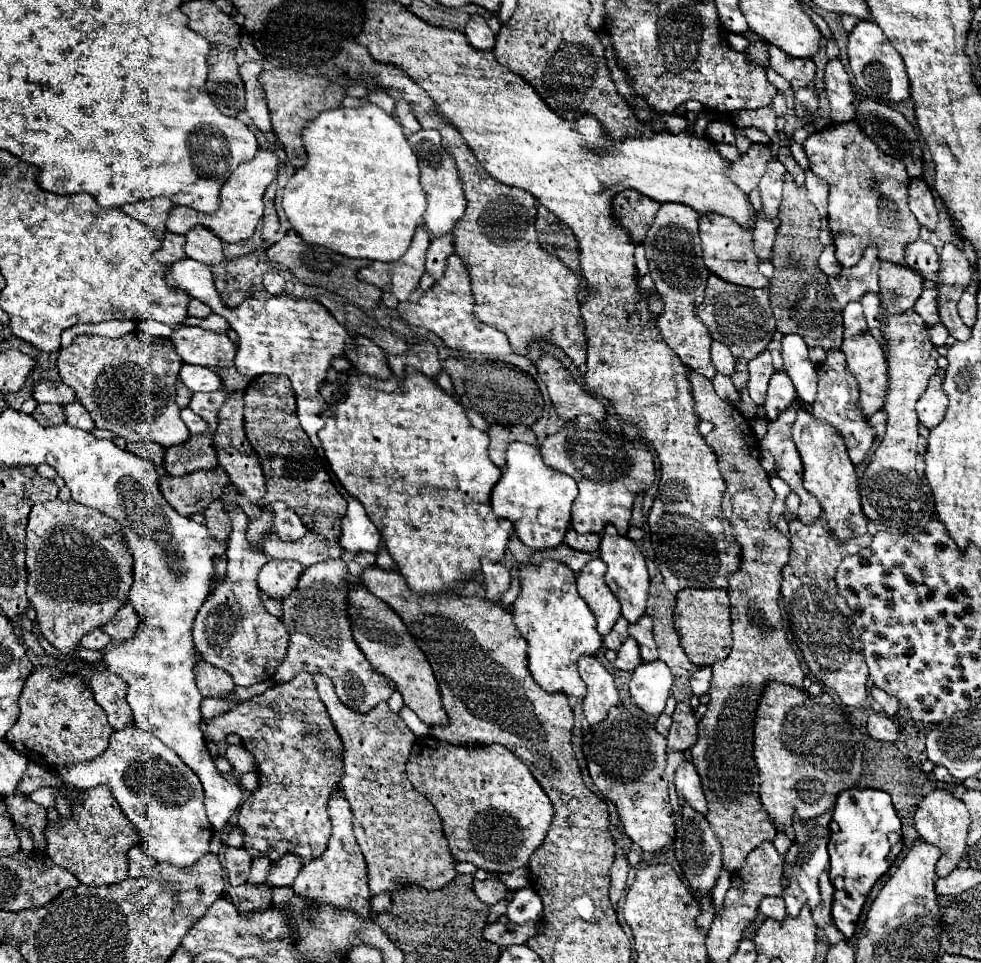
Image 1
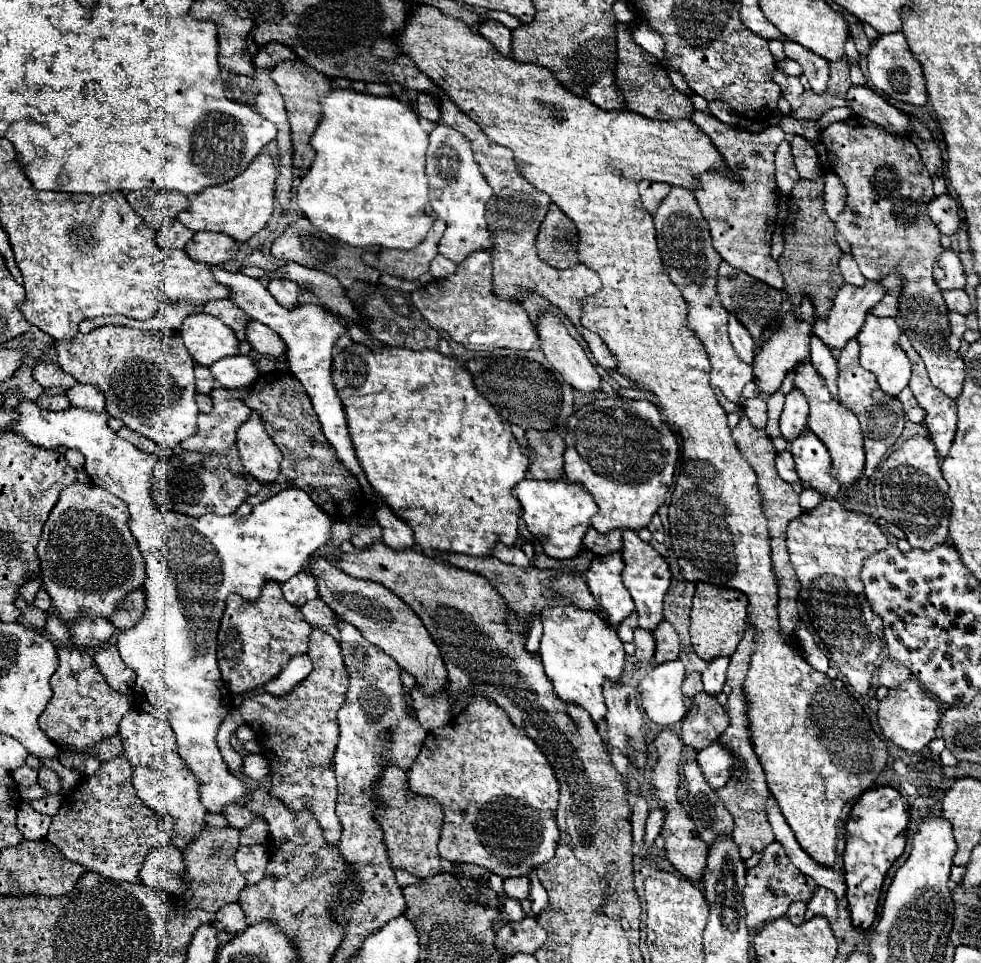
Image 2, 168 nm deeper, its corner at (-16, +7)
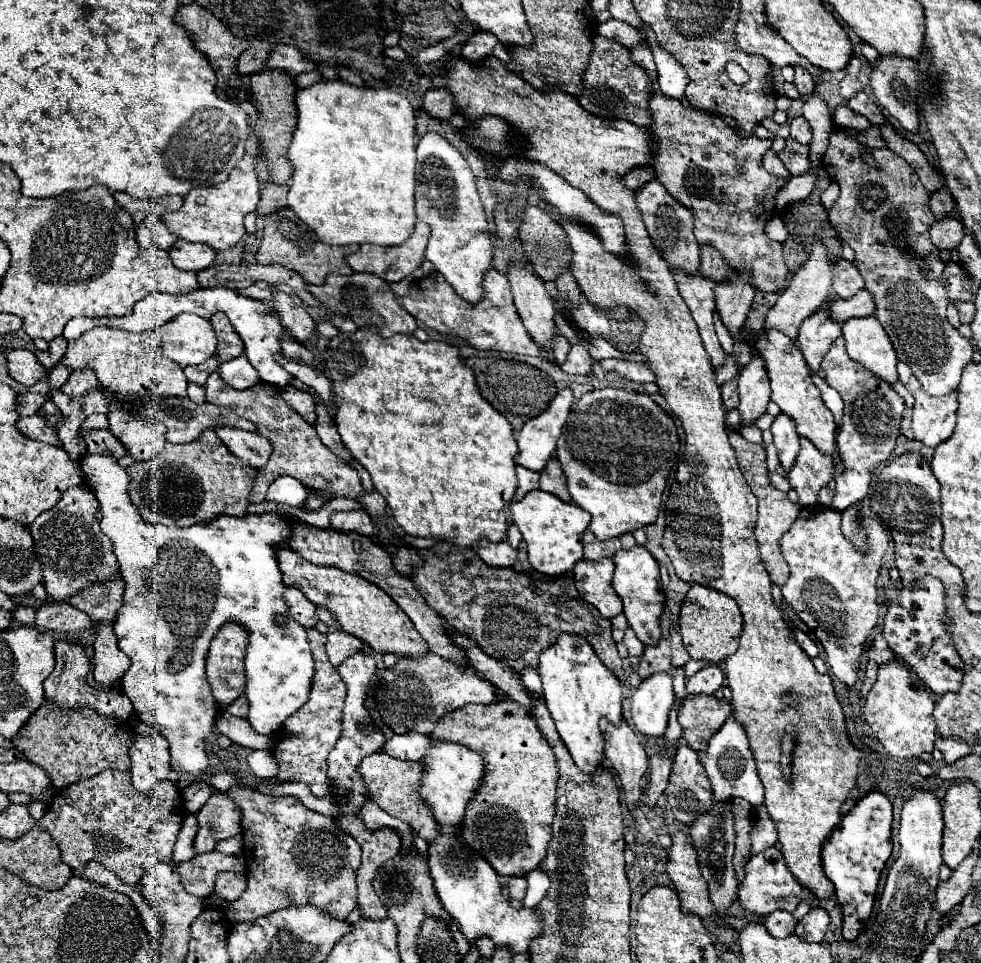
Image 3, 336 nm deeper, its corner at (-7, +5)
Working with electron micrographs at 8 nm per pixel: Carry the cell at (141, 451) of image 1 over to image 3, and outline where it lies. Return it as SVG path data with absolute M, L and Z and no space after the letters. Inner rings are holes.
M109 429L87 433L85 435L85 443L87 443L87 449L93 451L93 453L97 449L109 449L115 457L127 457L129 455L129 451L123 449L123 443Z

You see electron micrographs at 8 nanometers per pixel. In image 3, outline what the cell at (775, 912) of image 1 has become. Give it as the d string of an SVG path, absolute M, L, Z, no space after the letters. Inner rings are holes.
M775 911L765 919L765 927L769 929L769 933L773 933L775 937L787 937L795 931L795 917L789 911Z

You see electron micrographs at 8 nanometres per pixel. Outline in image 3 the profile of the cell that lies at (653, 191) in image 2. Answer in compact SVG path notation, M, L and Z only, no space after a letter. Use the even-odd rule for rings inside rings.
M647 167L647 169L633 169L631 173L627 173L627 177L623 177L623 185L631 191L639 191L645 183L655 179L655 169Z

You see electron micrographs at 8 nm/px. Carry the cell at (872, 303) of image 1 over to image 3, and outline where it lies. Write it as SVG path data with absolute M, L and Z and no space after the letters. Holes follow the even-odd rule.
M899 361L899 381L913 393L913 437L919 439L927 447L937 447L945 439L951 437L955 427L955 411L957 411L957 393L949 393L943 397L927 395L921 389L921 383L911 373L909 365Z

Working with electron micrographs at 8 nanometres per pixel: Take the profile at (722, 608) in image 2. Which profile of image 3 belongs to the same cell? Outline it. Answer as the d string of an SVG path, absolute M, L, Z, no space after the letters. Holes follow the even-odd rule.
M693 585L683 601L679 627L681 627L685 649L691 655L691 659L705 659L711 663L721 663L731 653L735 653L743 619L741 619L741 611L737 603L731 597L715 589L707 589L703 585Z

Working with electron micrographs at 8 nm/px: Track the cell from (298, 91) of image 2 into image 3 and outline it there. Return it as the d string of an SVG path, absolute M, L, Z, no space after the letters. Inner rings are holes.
M263 69L263 71L251 75L251 87L253 87L253 99L259 107L259 117L261 117L261 121L257 121L257 125L253 125L253 131L261 139L263 157L269 163L269 171L271 171L269 179L279 185L287 183L293 175L293 165L287 159L287 149L293 139L293 131L297 127L297 107L295 107L297 85L295 85L295 79L281 69Z

